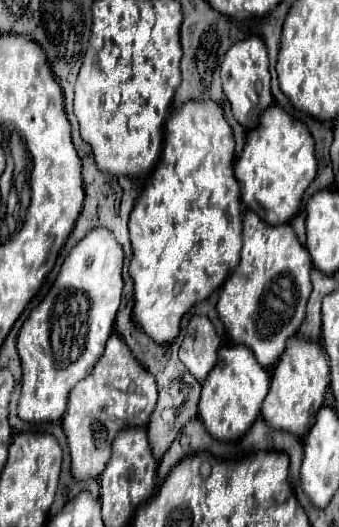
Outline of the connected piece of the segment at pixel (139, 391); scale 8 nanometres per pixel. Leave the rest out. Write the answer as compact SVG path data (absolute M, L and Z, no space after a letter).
M112 334L90 376L80 380L68 396L62 428L70 448L72 476L76 480L98 478L102 468L106 468L106 460L110 460L110 444L114 442L114 436L126 428L126 424L146 426L156 402L158 388L154 376L132 356L126 342L118 334Z

